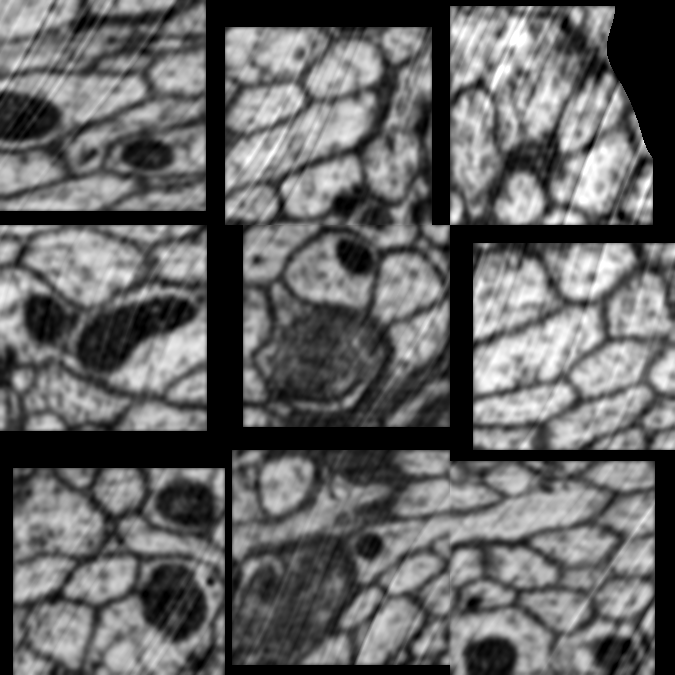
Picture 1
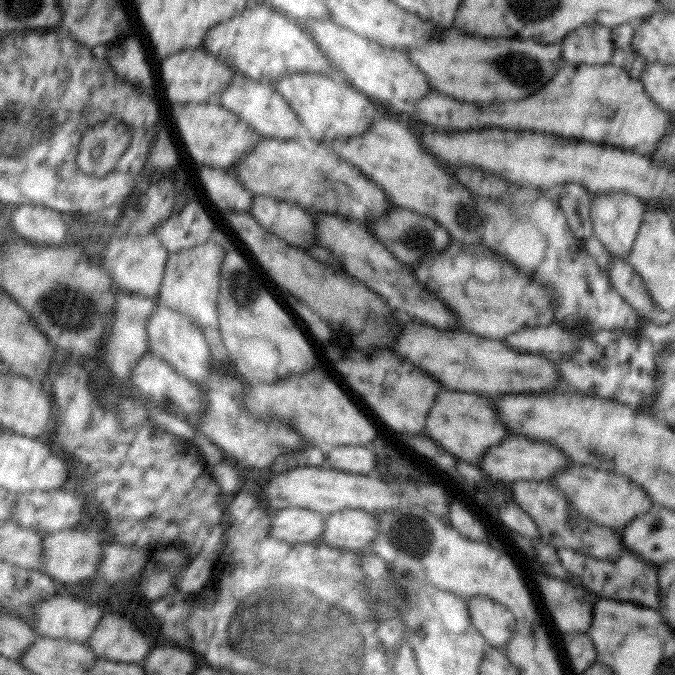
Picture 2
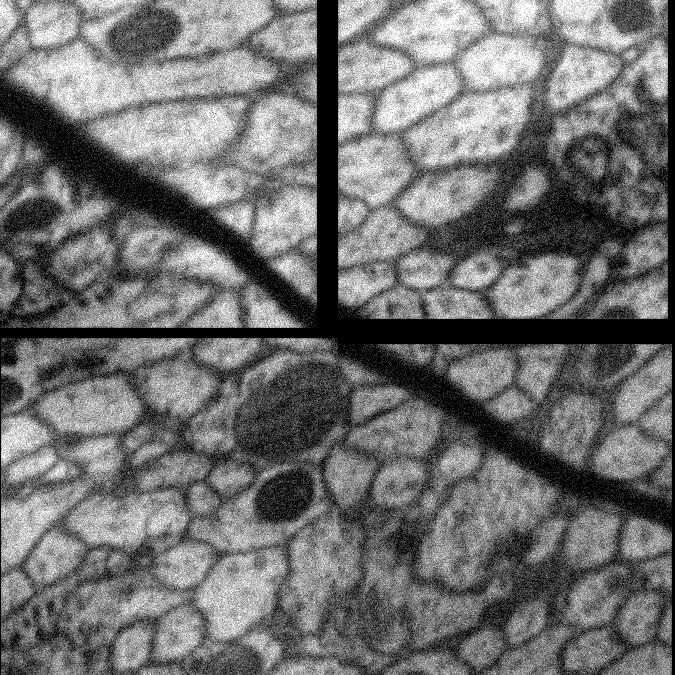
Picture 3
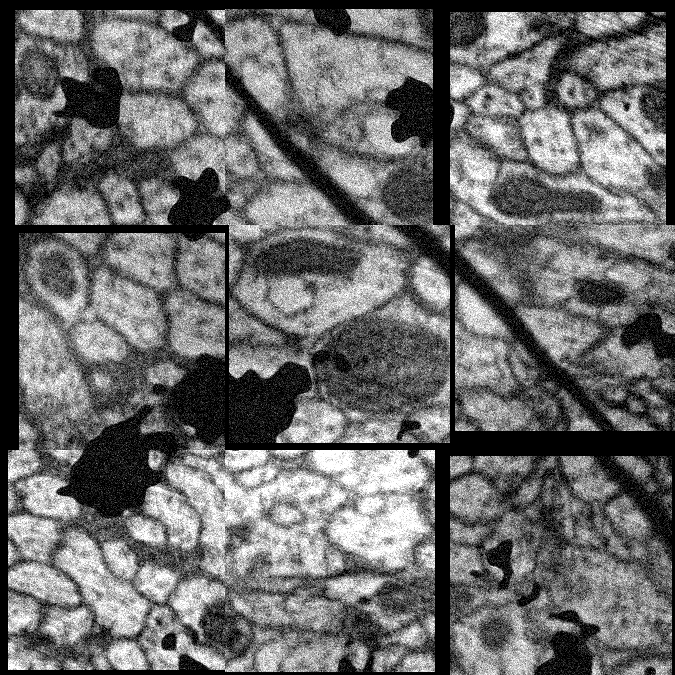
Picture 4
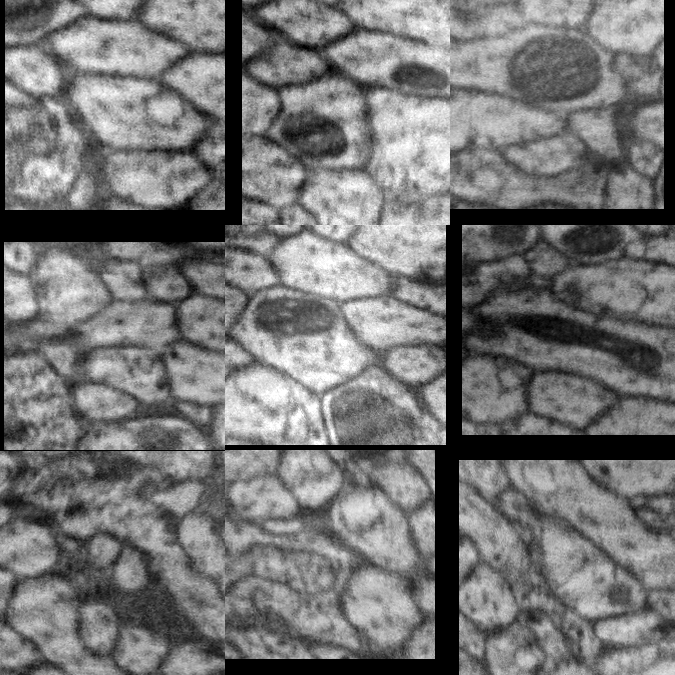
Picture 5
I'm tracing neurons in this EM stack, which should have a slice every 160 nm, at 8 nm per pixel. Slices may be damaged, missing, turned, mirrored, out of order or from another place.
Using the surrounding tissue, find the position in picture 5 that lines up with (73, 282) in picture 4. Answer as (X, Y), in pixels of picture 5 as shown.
(92, 354)

